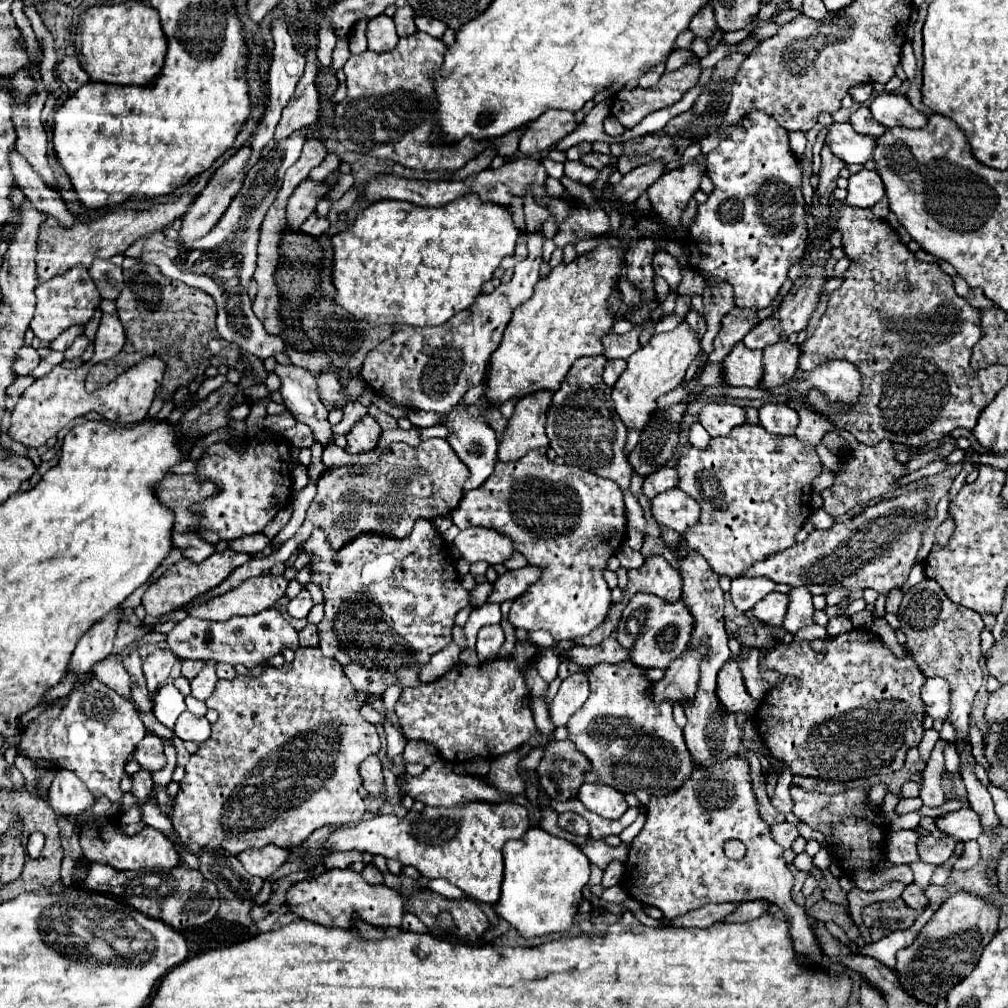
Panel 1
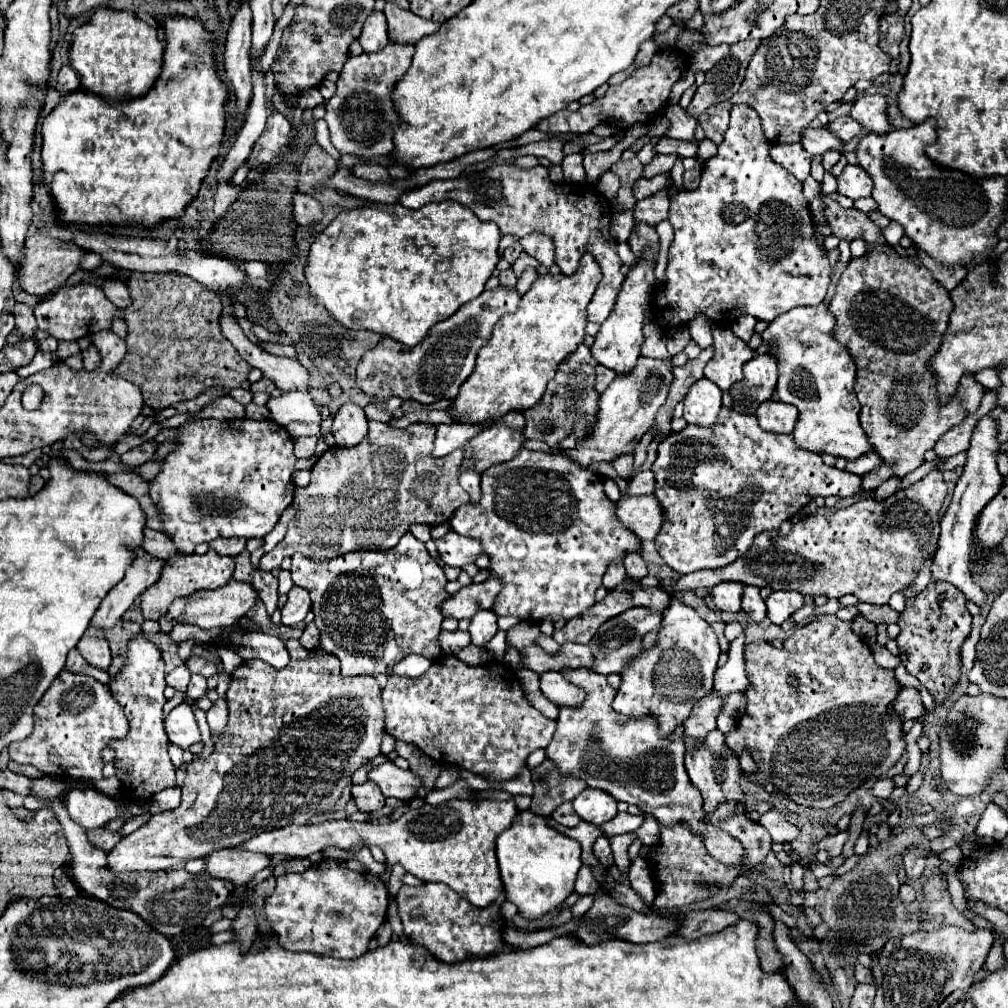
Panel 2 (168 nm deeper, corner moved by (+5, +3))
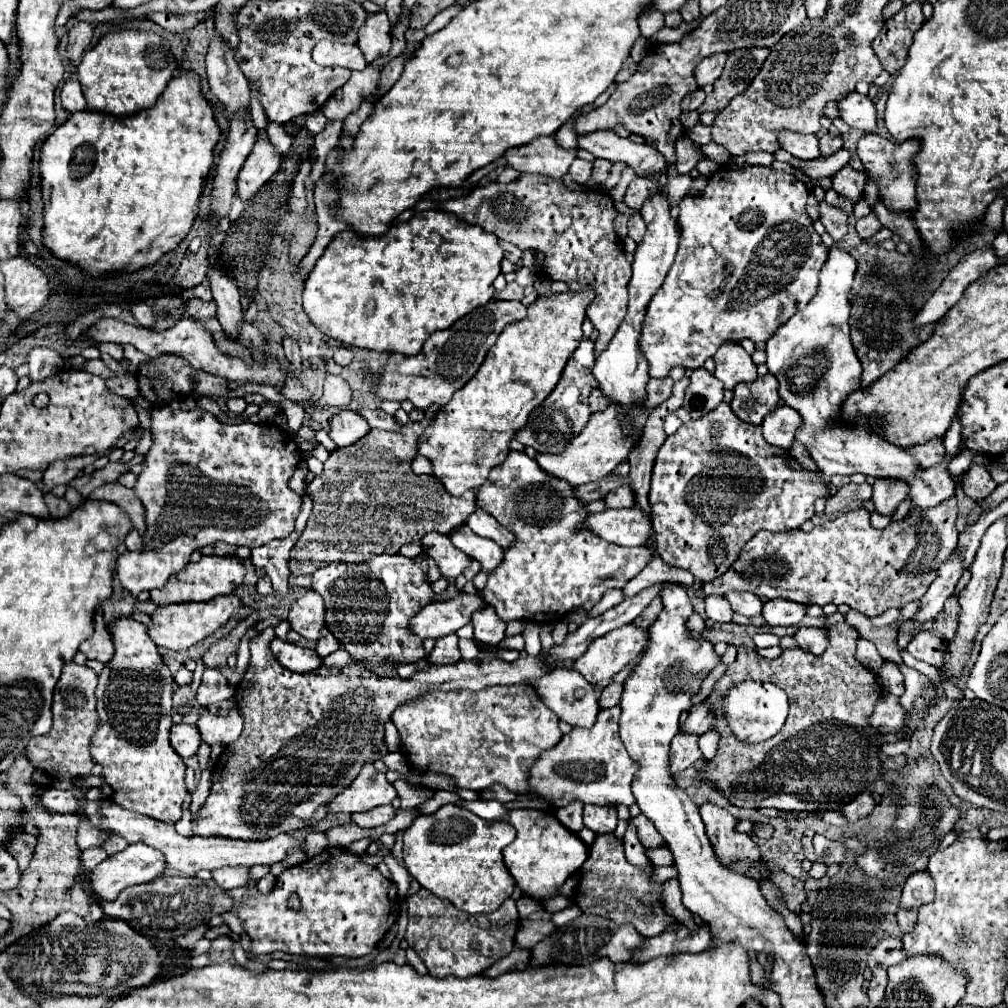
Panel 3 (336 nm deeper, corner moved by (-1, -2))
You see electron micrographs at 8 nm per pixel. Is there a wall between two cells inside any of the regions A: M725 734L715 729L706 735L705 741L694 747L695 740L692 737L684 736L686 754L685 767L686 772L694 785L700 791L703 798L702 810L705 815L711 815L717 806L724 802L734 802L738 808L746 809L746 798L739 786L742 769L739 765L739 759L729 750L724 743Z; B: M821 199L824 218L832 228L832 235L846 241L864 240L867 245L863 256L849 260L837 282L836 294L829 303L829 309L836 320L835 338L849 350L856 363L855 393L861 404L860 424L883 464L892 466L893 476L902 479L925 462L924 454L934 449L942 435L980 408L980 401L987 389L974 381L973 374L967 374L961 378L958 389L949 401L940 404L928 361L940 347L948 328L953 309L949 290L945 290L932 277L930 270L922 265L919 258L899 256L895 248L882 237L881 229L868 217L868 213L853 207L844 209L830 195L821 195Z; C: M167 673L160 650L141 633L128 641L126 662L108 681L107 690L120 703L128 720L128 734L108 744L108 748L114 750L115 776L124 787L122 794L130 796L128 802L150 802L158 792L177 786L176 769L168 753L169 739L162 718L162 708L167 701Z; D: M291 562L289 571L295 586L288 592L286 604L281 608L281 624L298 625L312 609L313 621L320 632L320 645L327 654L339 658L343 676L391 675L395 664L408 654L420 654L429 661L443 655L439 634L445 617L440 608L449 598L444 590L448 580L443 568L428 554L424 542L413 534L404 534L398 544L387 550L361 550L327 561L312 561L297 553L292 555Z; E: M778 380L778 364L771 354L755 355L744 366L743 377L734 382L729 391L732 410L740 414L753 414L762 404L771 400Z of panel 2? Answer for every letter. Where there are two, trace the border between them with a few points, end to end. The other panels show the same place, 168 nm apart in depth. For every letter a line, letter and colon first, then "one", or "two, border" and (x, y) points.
A: one
B: one
C: one
D: two, border (295, 585), (303, 587), (307, 591), (311, 608)
E: one

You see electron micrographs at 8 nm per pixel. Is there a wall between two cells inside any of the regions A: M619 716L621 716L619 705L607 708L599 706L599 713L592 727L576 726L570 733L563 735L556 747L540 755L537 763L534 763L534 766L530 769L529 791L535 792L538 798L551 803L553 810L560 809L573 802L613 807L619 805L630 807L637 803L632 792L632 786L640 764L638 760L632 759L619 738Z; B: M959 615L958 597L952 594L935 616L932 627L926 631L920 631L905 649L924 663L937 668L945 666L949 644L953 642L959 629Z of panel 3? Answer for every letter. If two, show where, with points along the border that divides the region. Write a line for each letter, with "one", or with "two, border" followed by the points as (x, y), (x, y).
A: one
B: one

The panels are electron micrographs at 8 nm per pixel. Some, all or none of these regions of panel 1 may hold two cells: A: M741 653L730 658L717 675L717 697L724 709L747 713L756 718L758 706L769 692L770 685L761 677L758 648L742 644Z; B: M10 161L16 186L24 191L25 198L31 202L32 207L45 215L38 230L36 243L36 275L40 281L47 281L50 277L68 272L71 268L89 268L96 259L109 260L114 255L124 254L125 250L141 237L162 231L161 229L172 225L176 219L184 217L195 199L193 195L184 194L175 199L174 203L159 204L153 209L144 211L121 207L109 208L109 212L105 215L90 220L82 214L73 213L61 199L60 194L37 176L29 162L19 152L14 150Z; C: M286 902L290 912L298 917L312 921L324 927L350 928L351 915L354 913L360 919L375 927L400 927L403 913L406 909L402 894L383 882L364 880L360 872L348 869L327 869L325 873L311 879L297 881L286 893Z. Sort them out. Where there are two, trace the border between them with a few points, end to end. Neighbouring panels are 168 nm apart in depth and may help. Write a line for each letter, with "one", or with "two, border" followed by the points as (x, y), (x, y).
A: two, border (756, 648), (744, 657), (738, 663), (738, 666), (746, 690), (759, 702)
B: two, border (75, 214), (73, 222), (69, 226), (61, 224), (51, 215), (45, 215)
C: one

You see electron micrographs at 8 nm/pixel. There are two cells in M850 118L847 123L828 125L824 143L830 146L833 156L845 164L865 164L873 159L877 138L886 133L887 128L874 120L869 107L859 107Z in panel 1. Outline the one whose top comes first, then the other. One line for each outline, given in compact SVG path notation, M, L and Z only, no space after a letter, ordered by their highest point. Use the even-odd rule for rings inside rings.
M859 107L849 119L850 125L853 125L854 132L864 133L864 136L881 137L886 133L887 128L879 121L874 120L869 107Z
M850 122L828 125L829 133L825 144L830 146L830 152L845 164L865 164L873 159L874 149L877 148L877 138L864 136L864 133L854 132Z

